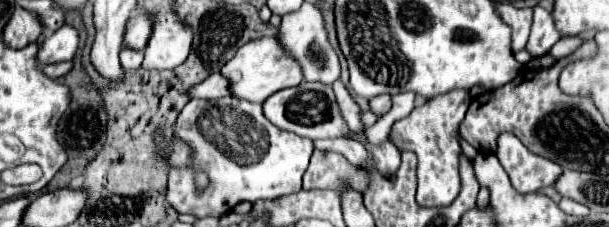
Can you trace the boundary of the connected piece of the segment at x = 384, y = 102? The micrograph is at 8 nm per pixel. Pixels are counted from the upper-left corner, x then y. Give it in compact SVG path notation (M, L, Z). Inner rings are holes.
M386 94L376 96L376 98L370 100L370 108L372 108L372 112L376 112L378 116L384 116L384 114L392 108L392 98L386 96Z

